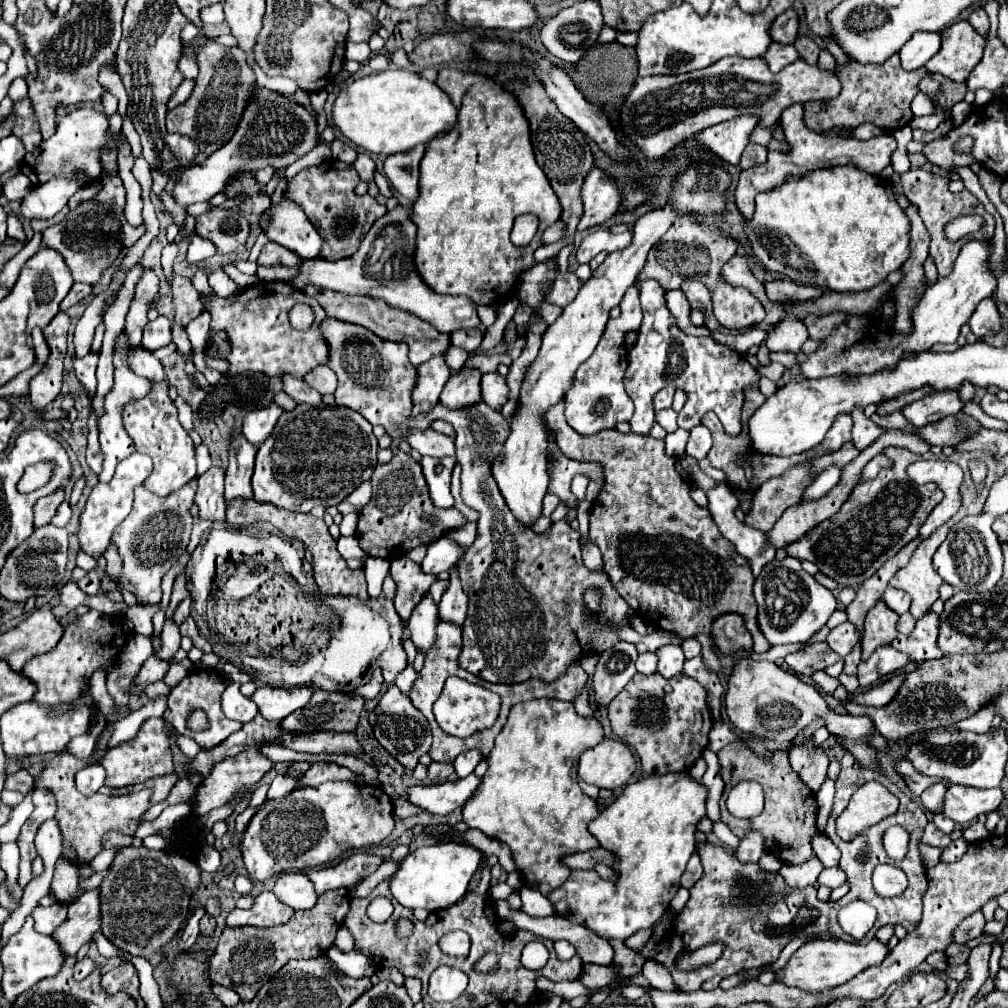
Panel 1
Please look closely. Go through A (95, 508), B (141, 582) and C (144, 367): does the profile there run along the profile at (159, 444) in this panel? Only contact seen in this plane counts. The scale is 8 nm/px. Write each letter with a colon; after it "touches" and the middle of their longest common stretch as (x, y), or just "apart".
A: touches (150, 459)
B: touches (170, 494)
C: touches (159, 380)

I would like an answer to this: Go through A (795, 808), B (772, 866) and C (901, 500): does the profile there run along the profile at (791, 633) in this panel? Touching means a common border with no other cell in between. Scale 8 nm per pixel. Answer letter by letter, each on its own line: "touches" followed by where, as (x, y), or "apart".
A: apart
B: apart
C: touches (795, 557)

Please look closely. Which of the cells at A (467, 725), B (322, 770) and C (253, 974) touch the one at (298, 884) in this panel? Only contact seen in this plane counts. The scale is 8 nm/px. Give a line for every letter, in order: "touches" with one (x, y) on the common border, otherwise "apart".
A: apart
B: apart
C: touches (309, 908)

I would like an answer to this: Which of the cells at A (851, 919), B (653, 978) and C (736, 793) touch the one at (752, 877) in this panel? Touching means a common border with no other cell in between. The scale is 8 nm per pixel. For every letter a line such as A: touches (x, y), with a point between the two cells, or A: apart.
A: touches (841, 927)
B: touches (667, 968)
C: apart

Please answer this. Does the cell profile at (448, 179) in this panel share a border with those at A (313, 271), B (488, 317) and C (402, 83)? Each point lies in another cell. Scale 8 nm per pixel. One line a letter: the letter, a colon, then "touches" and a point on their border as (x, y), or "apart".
A: touches (417, 271)
B: touches (486, 305)
C: touches (454, 105)

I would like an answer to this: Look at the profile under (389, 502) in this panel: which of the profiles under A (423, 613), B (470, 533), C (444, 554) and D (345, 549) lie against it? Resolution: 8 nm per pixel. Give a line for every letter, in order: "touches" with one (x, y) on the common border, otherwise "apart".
A: apart
B: touches (456, 528)
C: touches (436, 540)
D: touches (360, 546)

